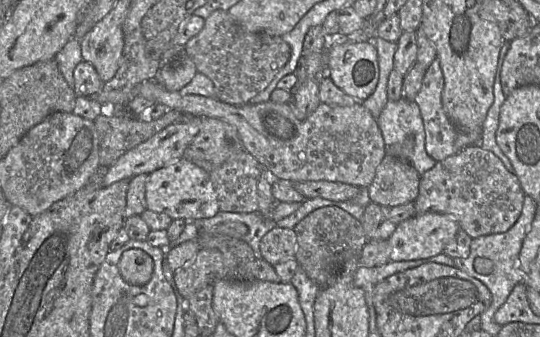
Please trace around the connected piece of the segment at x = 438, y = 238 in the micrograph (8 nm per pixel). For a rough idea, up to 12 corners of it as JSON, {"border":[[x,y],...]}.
{"border":[[428,212],[396,226],[390,261],[437,256],[461,229]]}

